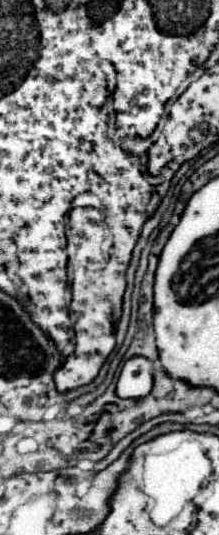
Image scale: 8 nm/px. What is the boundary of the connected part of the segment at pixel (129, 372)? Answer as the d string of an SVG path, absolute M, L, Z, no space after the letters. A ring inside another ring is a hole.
M129 359L123 365L117 395L119 397L145 397L153 387L153 369L155 363L149 367L149 359Z

